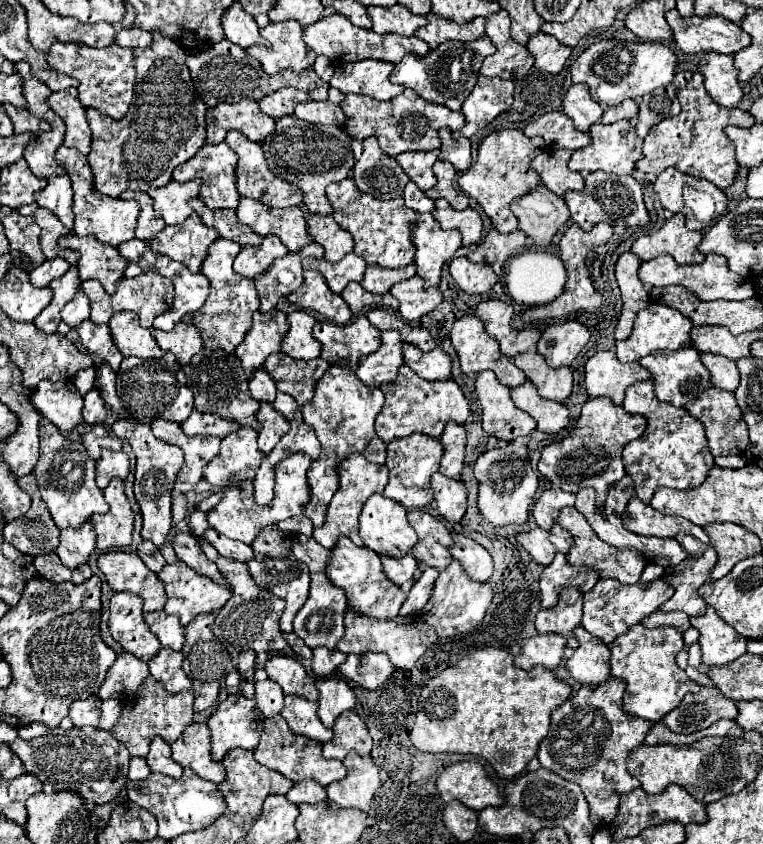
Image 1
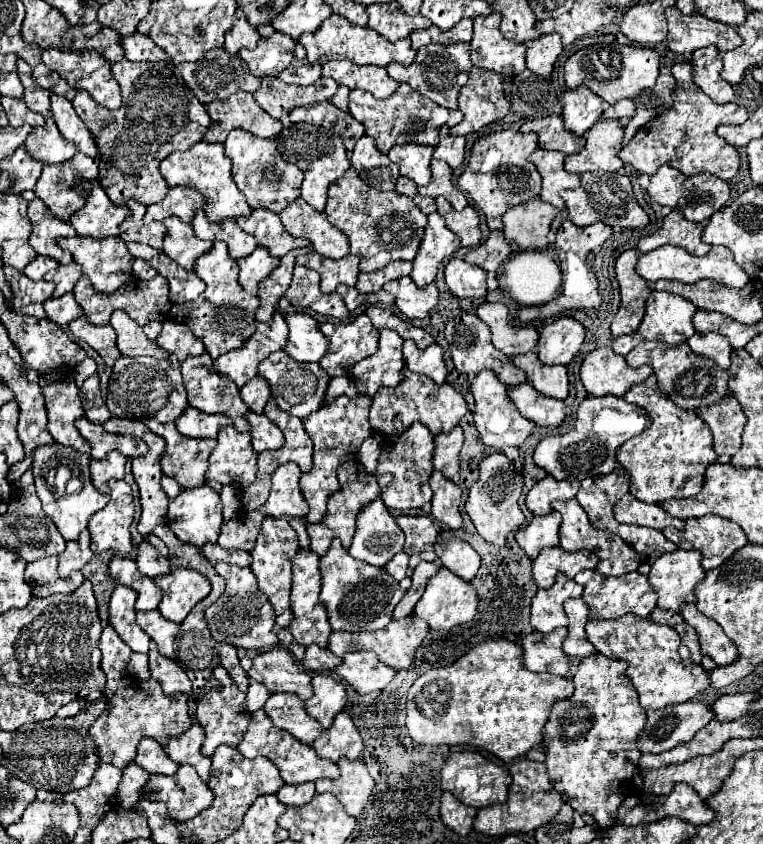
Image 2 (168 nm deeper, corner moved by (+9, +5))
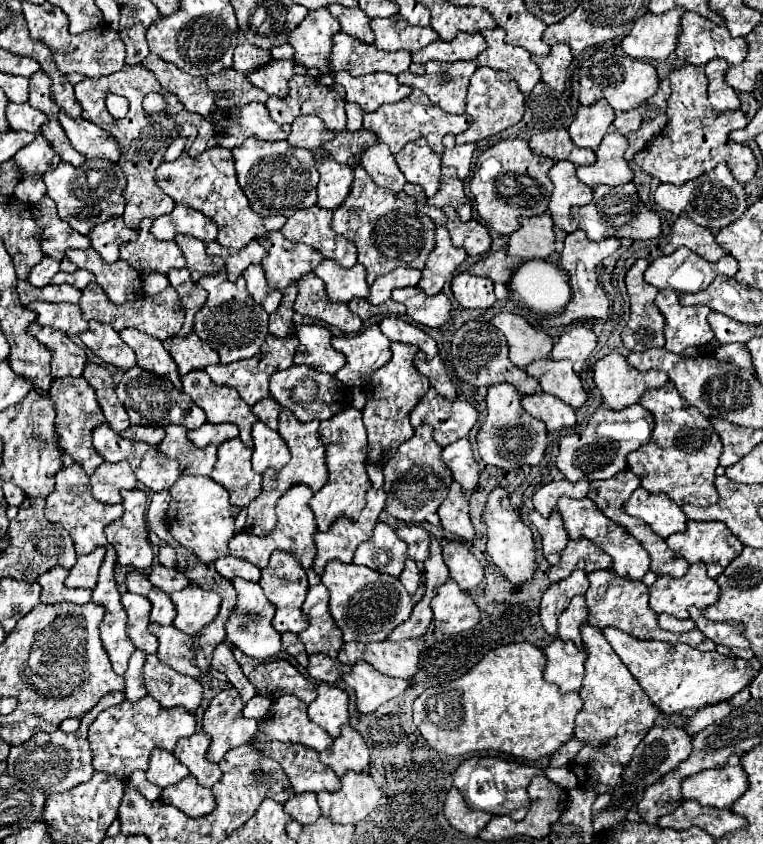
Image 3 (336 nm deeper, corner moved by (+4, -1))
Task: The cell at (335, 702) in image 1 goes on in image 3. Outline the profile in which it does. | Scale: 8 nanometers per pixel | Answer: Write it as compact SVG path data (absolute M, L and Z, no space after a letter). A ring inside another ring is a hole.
M321 683L317 687L317 699L309 705L309 719L323 727L331 737L339 737L341 725L349 721L349 697L343 689Z

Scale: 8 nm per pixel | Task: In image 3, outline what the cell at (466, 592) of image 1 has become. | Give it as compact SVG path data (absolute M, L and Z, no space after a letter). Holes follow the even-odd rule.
M449 579L437 589L435 599L431 601L433 625L449 635L467 631L479 623L479 609L469 593L461 591L459 585Z

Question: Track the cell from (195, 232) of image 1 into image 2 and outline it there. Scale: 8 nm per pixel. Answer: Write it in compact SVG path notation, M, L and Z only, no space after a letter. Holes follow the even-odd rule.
M168 217L164 221L166 225L166 237L164 237L164 253L174 259L176 263L180 263L180 267L184 269L194 269L194 261L206 253L212 243L210 241L200 241L194 231L192 225L182 223L176 217Z

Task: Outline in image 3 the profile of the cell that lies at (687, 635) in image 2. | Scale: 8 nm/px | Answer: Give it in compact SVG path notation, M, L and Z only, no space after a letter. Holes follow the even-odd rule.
M611 569L595 571L595 573L589 573L587 577L591 583L585 593L587 607L589 607L589 617L587 617L589 625L599 627L599 629L605 629L611 625L611 627L619 627L639 639L657 639L657 641L669 641L669 643L681 642L691 645L699 651L715 650L715 643L707 639L698 629L683 634L669 633L669 631L659 629L657 613L649 607L649 589L641 581L627 581L627 579L615 577L615 573L611 573Z

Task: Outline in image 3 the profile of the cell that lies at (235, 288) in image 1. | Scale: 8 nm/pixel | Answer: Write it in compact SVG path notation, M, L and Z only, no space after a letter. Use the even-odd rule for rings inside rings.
M221 267L217 273L203 275L199 279L199 285L209 293L207 303L201 307L201 311L195 315L193 321L193 331L203 339L211 349L215 349L221 357L221 363L233 363L241 359L249 359L259 353L259 347L263 345L265 337L269 335L267 331L267 311L253 301L253 297L245 289L243 277L239 277L235 283L227 279L225 269Z

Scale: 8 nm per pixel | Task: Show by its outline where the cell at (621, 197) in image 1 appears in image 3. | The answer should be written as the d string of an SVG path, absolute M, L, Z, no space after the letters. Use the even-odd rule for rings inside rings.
M633 183L615 185L615 187L611 187L611 185L593 187L591 203L571 209L571 215L577 219L579 229L585 231L591 241L599 241L599 239L607 239L607 237L617 237L617 239L629 237L629 239L649 241L649 239L659 237L659 233L661 233L659 217L641 203Z

